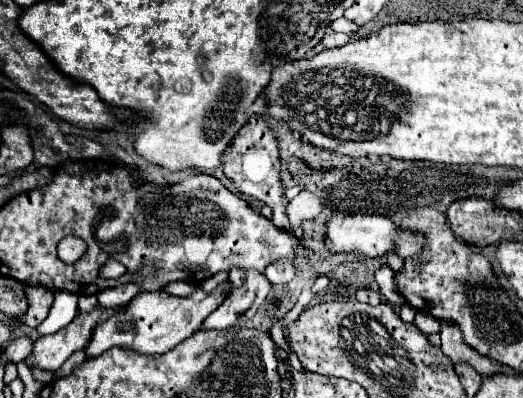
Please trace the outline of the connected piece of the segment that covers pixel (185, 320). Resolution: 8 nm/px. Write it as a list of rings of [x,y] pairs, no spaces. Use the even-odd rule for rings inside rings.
[[[230,283],[216,289],[214,293],[206,295],[202,287],[196,289],[196,295],[192,297],[174,297],[166,291],[154,291],[154,293],[138,293],[132,301],[122,305],[110,319],[94,327],[90,343],[86,345],[86,357],[102,355],[104,351],[112,347],[126,347],[136,353],[144,355],[156,355],[166,353],[172,347],[176,347],[180,341],[190,337],[198,331],[200,323],[226,299],[230,293]]]

